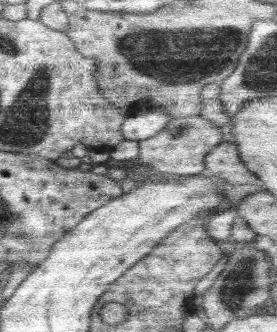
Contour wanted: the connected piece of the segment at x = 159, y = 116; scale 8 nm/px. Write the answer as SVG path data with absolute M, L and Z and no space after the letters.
M162 108L140 110L127 116L123 121L121 133L125 140L140 141L159 132L171 118L171 114L167 114Z

